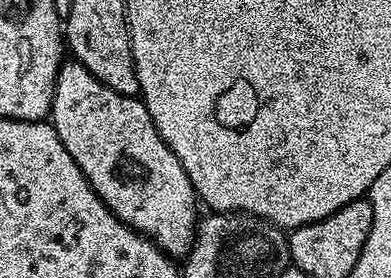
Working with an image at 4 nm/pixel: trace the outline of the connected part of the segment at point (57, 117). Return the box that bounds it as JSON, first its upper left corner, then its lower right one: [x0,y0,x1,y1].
[50,60,198,260]

